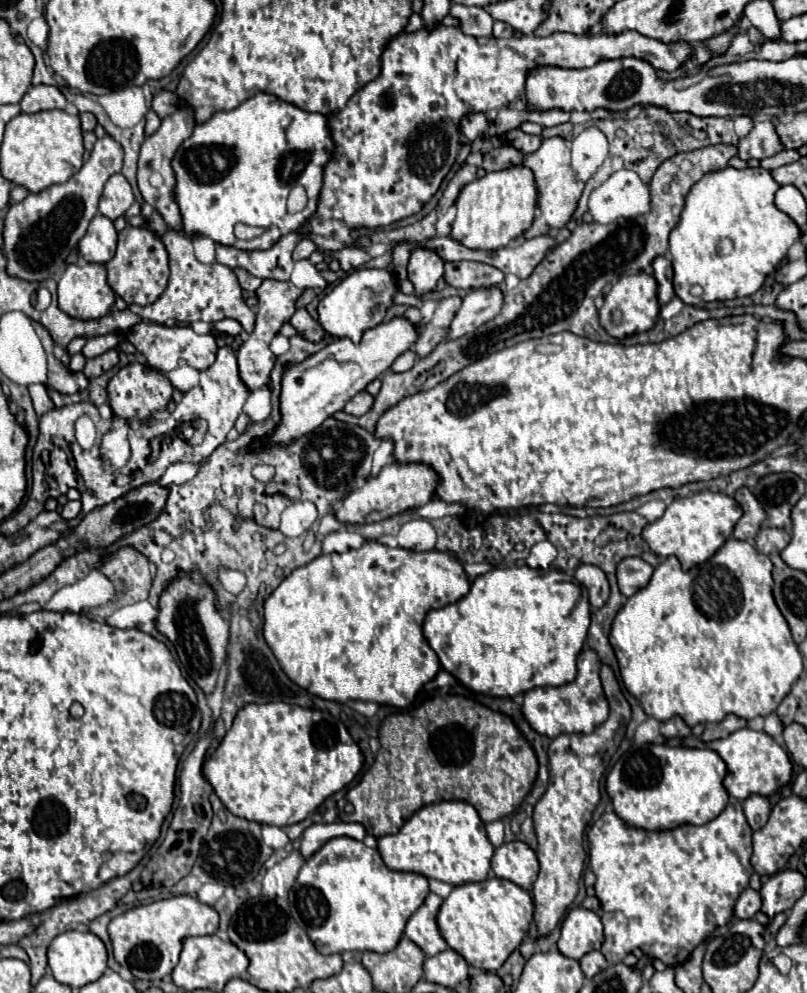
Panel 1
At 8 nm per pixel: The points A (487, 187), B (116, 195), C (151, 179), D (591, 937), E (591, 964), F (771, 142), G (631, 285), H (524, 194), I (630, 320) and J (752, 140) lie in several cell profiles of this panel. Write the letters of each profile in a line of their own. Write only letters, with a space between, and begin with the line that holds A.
A H
B
C
D
E
F J
G I

